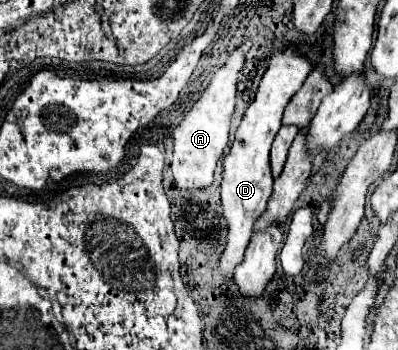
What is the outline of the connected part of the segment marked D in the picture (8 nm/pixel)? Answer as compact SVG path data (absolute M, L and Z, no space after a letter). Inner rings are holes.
M279 49L271 55L269 67L263 73L263 79L259 83L257 95L253 103L247 107L243 121L237 129L235 141L225 157L223 163L223 181L221 181L221 203L223 203L223 217L229 225L229 241L227 247L219 259L221 271L231 279L235 265L243 261L243 251L251 239L253 223L259 219L259 215L265 211L267 201L271 197L271 163L269 163L269 149L273 143L275 133L281 127L283 109L289 103L289 99L301 89L307 75L311 73L313 65L307 59L307 55L295 51L295 49Z

